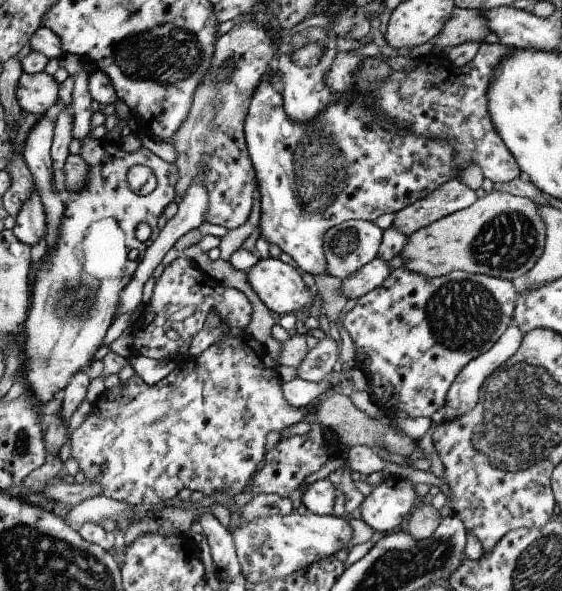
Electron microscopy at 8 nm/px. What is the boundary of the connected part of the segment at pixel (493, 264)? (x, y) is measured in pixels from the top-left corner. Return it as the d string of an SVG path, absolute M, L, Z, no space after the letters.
M497 189L478 198L470 207L415 231L408 239L405 249L399 255L400 259L403 259L403 268L408 271L435 278L462 270L512 281L527 274L543 254L546 228L537 203L527 197L516 197Z

